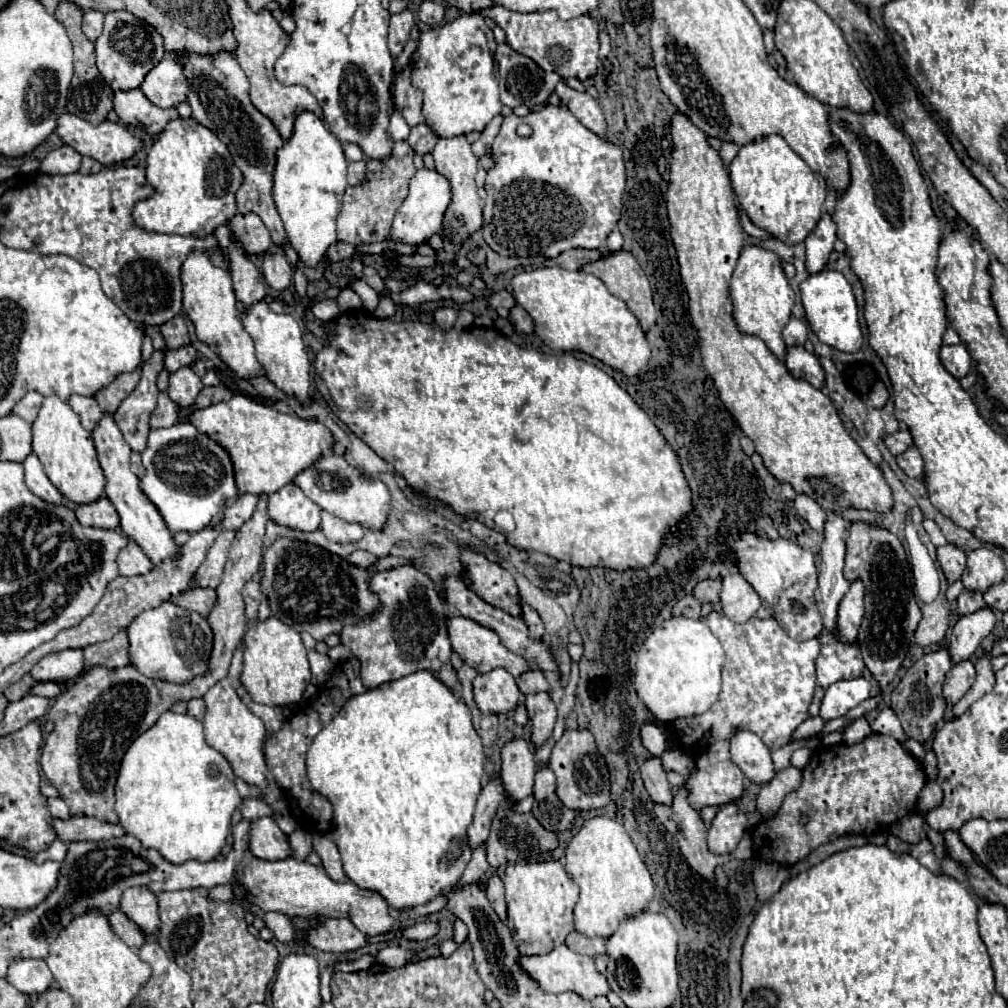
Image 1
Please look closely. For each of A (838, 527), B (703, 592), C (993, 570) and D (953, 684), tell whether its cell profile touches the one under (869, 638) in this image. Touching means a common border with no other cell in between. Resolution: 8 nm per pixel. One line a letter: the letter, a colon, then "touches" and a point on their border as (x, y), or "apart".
A: touches (844, 562)
B: apart
C: apart
D: apart

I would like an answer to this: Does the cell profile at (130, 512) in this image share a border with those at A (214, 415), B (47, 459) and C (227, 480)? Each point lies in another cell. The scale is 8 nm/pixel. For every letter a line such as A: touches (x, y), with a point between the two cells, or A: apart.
A: apart
B: touches (98, 462)
C: touches (154, 507)

